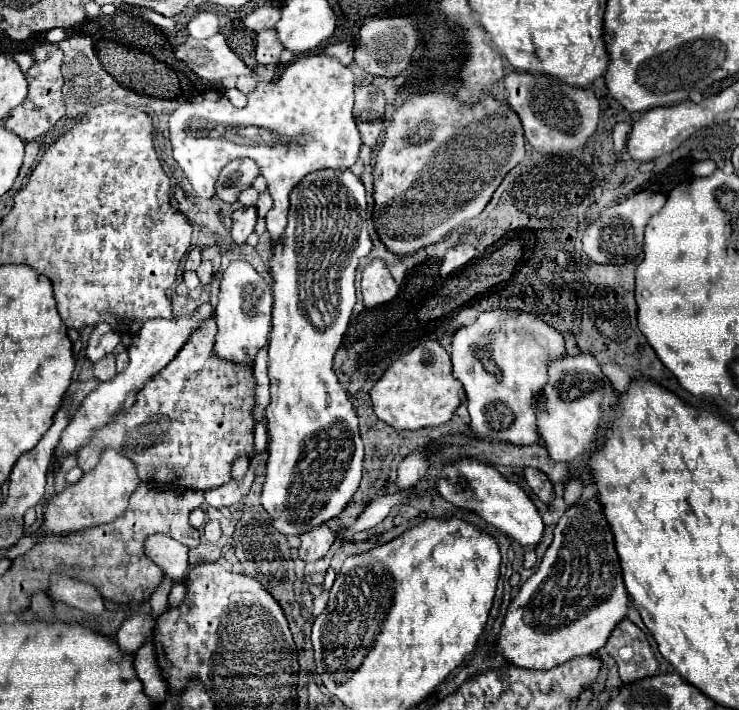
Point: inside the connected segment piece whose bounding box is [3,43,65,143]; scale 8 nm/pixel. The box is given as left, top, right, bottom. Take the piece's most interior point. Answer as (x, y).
(43, 107)

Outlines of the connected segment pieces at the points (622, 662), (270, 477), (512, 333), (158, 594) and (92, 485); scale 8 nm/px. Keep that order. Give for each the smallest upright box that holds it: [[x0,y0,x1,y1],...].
[[605,619,657,683],[261,169,371,537],[451,311,565,445],[149,575,173,617],[43,451,141,535]]

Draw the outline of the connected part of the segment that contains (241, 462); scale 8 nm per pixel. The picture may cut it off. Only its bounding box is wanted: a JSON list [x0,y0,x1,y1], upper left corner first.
[233,457,249,481]

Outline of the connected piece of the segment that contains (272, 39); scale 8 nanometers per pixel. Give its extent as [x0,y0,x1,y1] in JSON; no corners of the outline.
[255,31,283,65]

